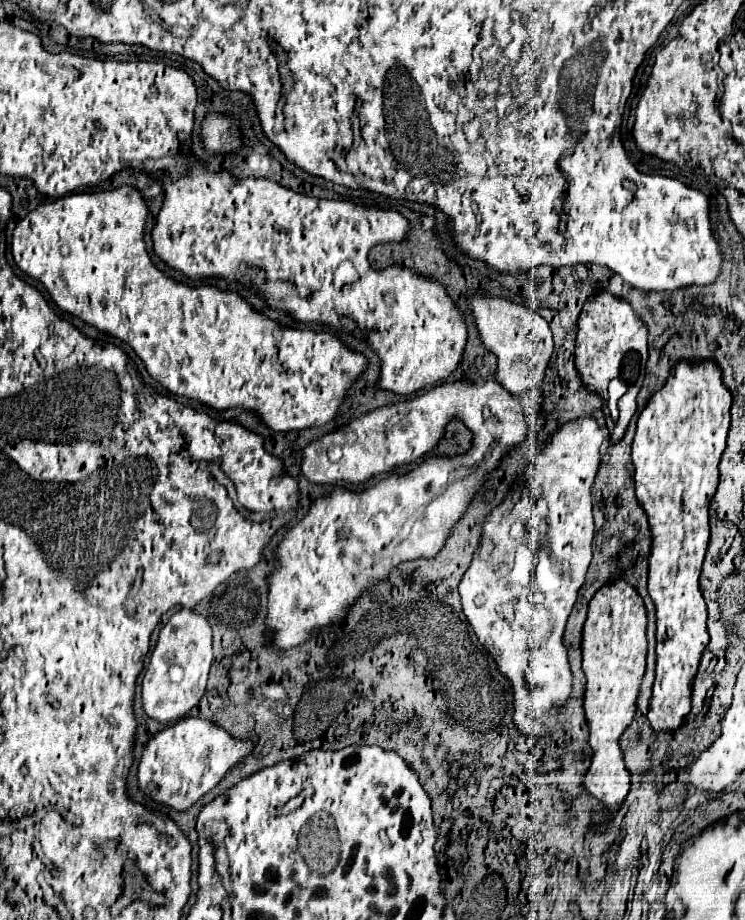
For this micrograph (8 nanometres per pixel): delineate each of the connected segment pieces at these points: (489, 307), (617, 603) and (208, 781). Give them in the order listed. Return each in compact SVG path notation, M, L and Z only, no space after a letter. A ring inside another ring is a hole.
M471 293L467 295L467 305L481 345L497 357L496 381L515 395L537 387L553 353L553 337L547 321L525 305L515 305L503 297Z
M625 581L601 587L589 603L589 615L583 627L581 667L587 677L583 707L589 729L589 747L593 755L591 765L583 777L583 787L591 797L599 799L605 813L603 823L589 823L589 831L593 835L603 835L607 831L609 823L615 819L629 793L629 771L625 767L619 739L637 713L637 695L645 675L647 655L645 627L645 605L637 591Z
M181 719L173 727L155 733L145 745L137 769L139 791L151 795L155 803L171 807L175 811L185 811L197 799L209 793L229 767L249 755L251 747L251 741L237 741L225 729L205 719Z

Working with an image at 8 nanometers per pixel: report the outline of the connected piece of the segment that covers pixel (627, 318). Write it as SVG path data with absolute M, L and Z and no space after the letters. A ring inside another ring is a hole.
M601 289L593 297L589 297L583 305L583 311L577 321L577 341L575 341L575 367L581 375L583 385L589 391L607 399L607 383L617 377L627 385L627 393L619 399L619 419L613 421L607 415L607 429L611 433L611 441L617 443L635 409L637 409L637 393L645 379L645 363L647 363L647 329L645 323L633 313L633 307L623 297L615 297L609 291Z

